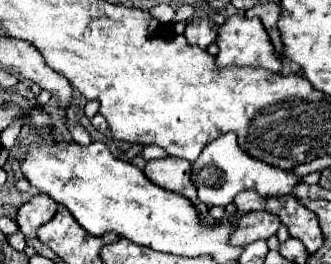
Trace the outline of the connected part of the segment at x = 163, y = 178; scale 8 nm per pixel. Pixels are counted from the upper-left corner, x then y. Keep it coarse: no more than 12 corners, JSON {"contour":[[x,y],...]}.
{"contour":[[179,158],[149,160],[145,176],[181,194],[197,208],[203,226],[213,220],[197,198],[191,164]]}

